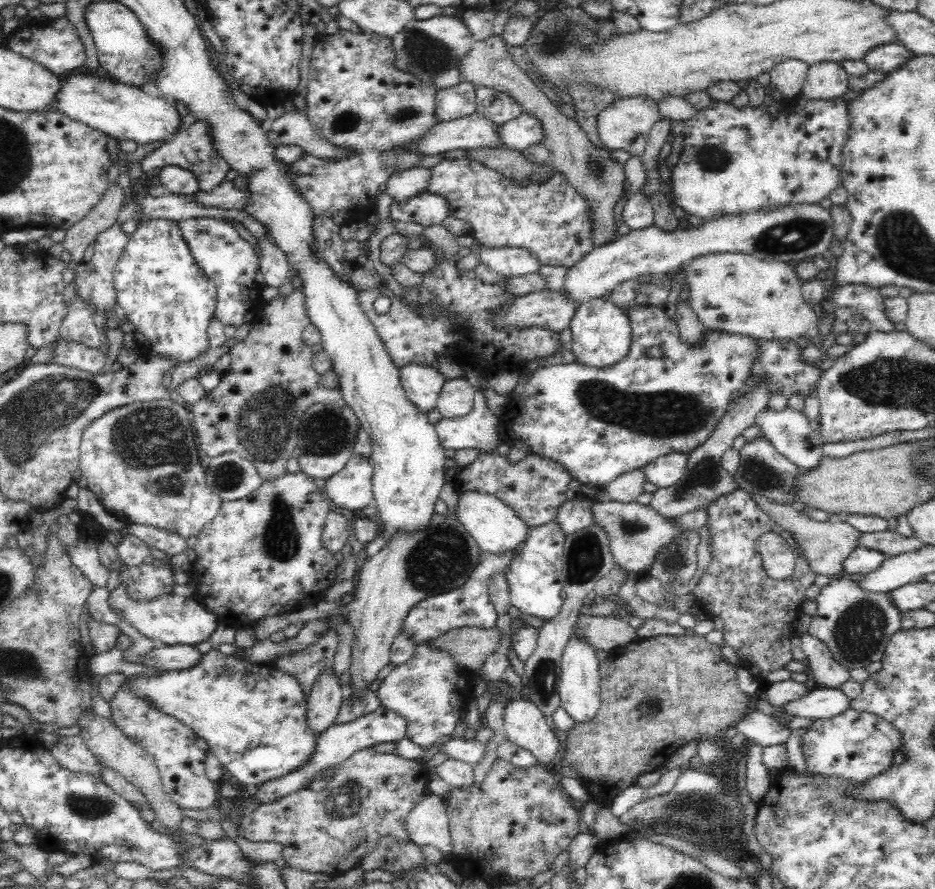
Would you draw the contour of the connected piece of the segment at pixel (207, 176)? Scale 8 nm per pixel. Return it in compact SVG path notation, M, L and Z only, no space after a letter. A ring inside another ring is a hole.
M195 122L185 131L176 133L163 143L158 150L146 154L138 161L140 161L140 169L142 169L143 174L172 166L191 171L198 179L199 190L202 192L210 192L210 190L223 183L224 176L230 171L228 164L224 164L224 159L221 159L213 150L212 140L209 136L209 125L205 122Z

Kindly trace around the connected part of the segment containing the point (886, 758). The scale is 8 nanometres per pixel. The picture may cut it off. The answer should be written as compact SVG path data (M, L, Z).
M848 707L839 716L818 721L816 725L808 730L801 742L806 769L814 774L864 782L882 774L893 764L892 754L900 751L901 735L886 720L868 712L858 712Z

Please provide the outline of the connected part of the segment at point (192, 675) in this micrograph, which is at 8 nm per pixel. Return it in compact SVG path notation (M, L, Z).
M218 649L202 655L190 669L159 671L154 674L125 676L119 688L126 687L136 697L144 699L181 724L188 726L197 737L204 738L210 750L220 761L223 771L232 776L239 789L257 786L288 774L290 770L308 762L314 752L316 737L306 725L307 698L296 678L276 670L271 664L254 666L249 662L225 656Z

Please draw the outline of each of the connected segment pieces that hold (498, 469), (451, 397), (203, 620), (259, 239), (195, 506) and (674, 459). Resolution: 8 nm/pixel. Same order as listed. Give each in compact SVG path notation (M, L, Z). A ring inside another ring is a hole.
M490 450L486 454L480 453L472 464L462 468L452 483L458 493L478 491L496 495L504 504L514 509L528 528L534 528L555 520L564 492L573 479L573 475L559 461L528 454L519 462L511 464L504 451Z
M452 378L443 384L435 407L444 418L466 416L472 410L474 396L475 388L465 378Z
M121 584L114 588L108 596L108 607L120 621L135 628L141 635L150 640L160 640L164 646L189 645L195 647L199 642L206 641L208 636L217 630L217 617L212 615L195 597L184 597L177 594L161 595L152 601L136 601L130 597L126 585Z
M254 236L254 238L256 238L256 243L258 245L257 248L255 246L254 248L256 249L256 252L260 250L260 255L258 254L258 264L259 270L265 278L264 284L274 286L274 288L279 288L285 283L284 280L286 280L286 276L289 276L290 267L288 267L288 261L286 261L287 256L284 255L274 243L270 243L268 239L264 239L264 236Z
M172 400L126 404L106 412L88 425L78 445L81 453L78 469L87 480L87 489L123 523L148 525L186 540L190 536L197 537L220 510L222 500L208 488L205 468L200 465L189 407L182 407Z
M670 453L659 456L644 467L645 480L651 482L658 489L674 486L683 478L688 455Z

